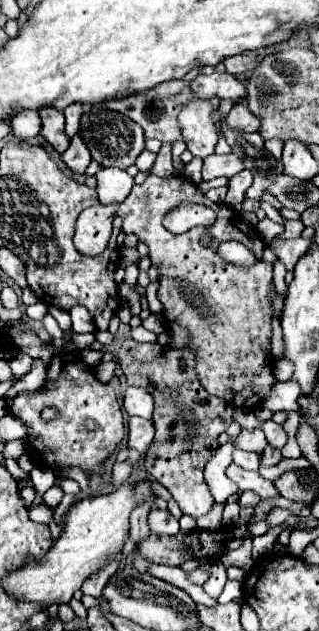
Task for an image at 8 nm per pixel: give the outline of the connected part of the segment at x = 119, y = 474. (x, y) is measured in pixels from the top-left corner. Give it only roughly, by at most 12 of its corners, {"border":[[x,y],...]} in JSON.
{"border":[[116,462],[113,480],[109,485],[118,486],[130,476],[132,466]]}

